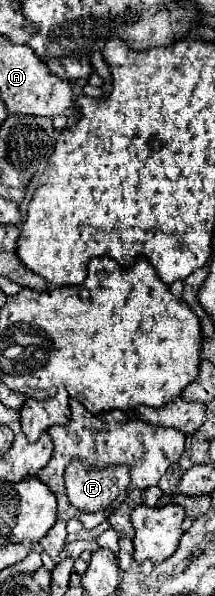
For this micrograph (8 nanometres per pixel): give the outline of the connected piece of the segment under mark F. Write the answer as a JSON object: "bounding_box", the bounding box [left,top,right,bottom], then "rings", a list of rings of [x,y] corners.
{"bounding_box":[65,460,129,512],"rings":[[[71,460],[65,486],[69,502],[79,512],[99,512],[129,488],[129,472],[127,468],[83,468],[81,460]]]}

